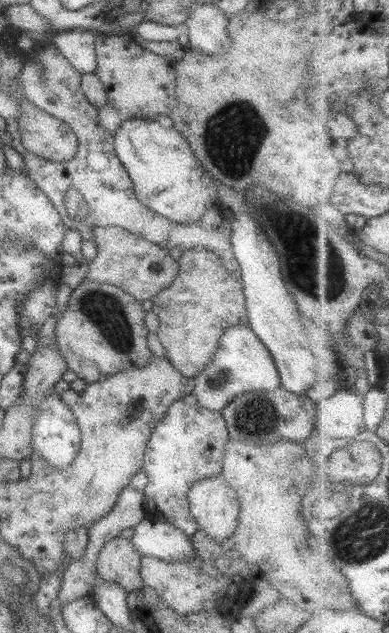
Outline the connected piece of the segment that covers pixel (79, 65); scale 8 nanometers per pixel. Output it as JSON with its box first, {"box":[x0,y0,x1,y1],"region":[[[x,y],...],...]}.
{"box":[53,30,95,75],"region":[[[79,30],[58,31],[53,36],[53,46],[61,52],[61,57],[69,62],[70,66],[81,75],[94,73],[95,71],[95,33]]]}

